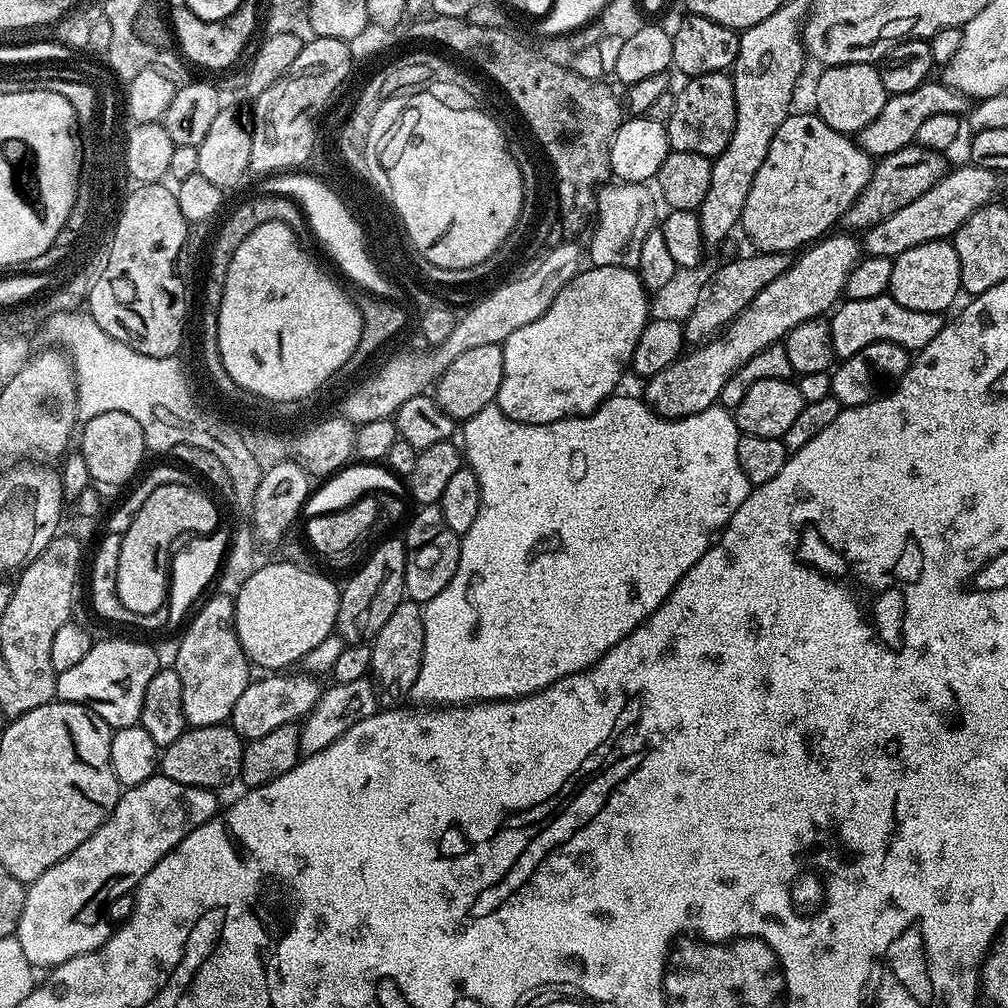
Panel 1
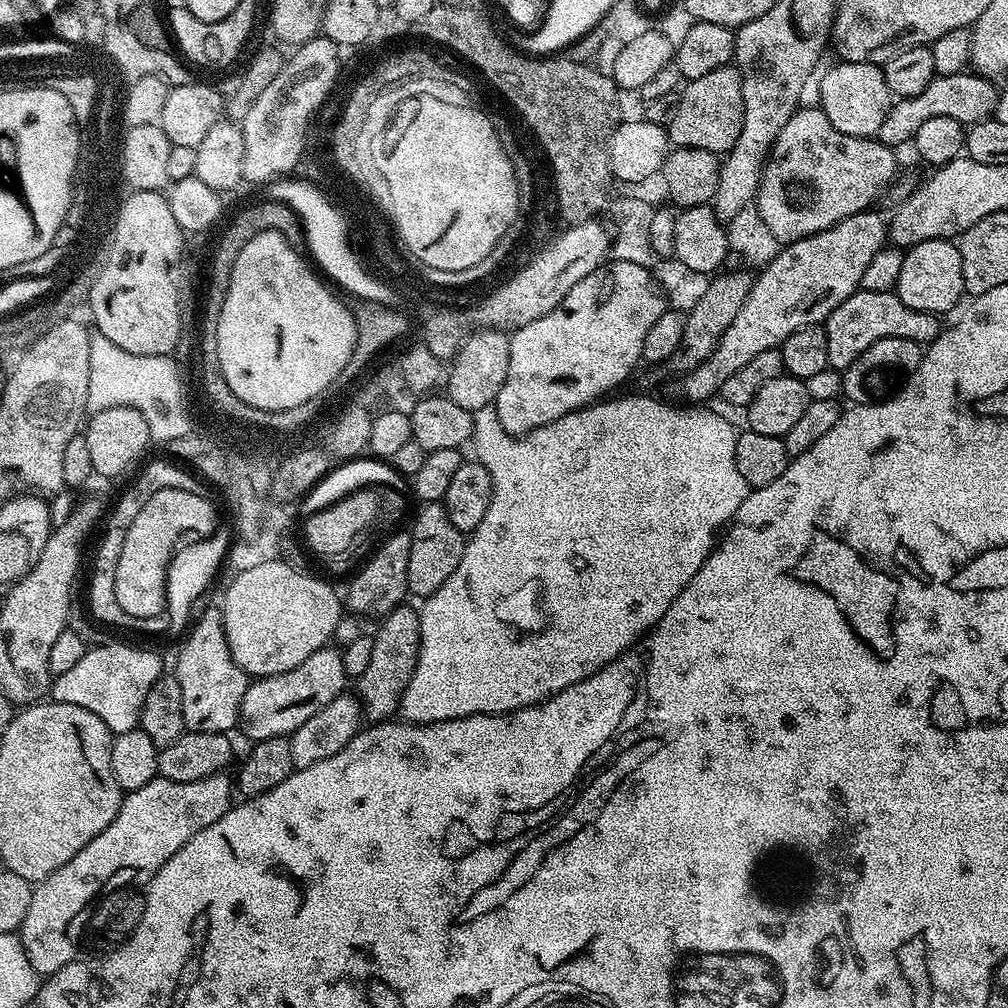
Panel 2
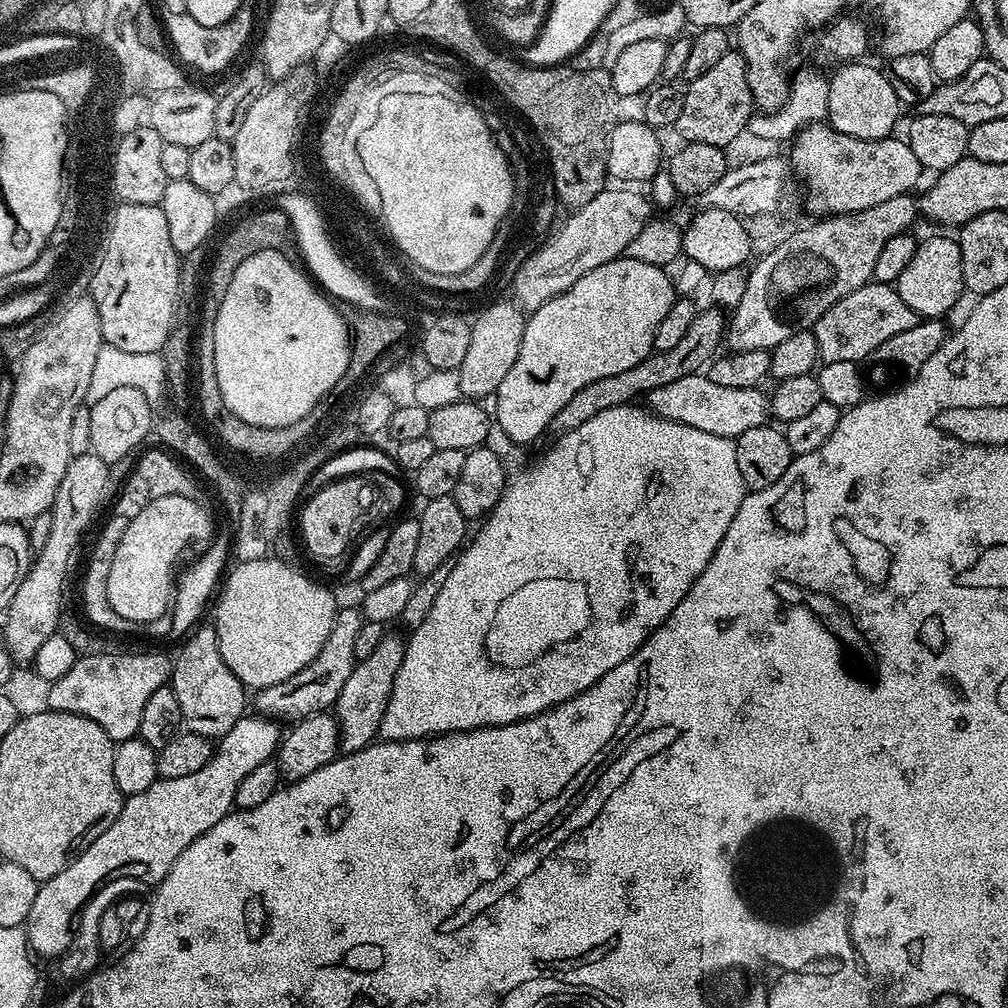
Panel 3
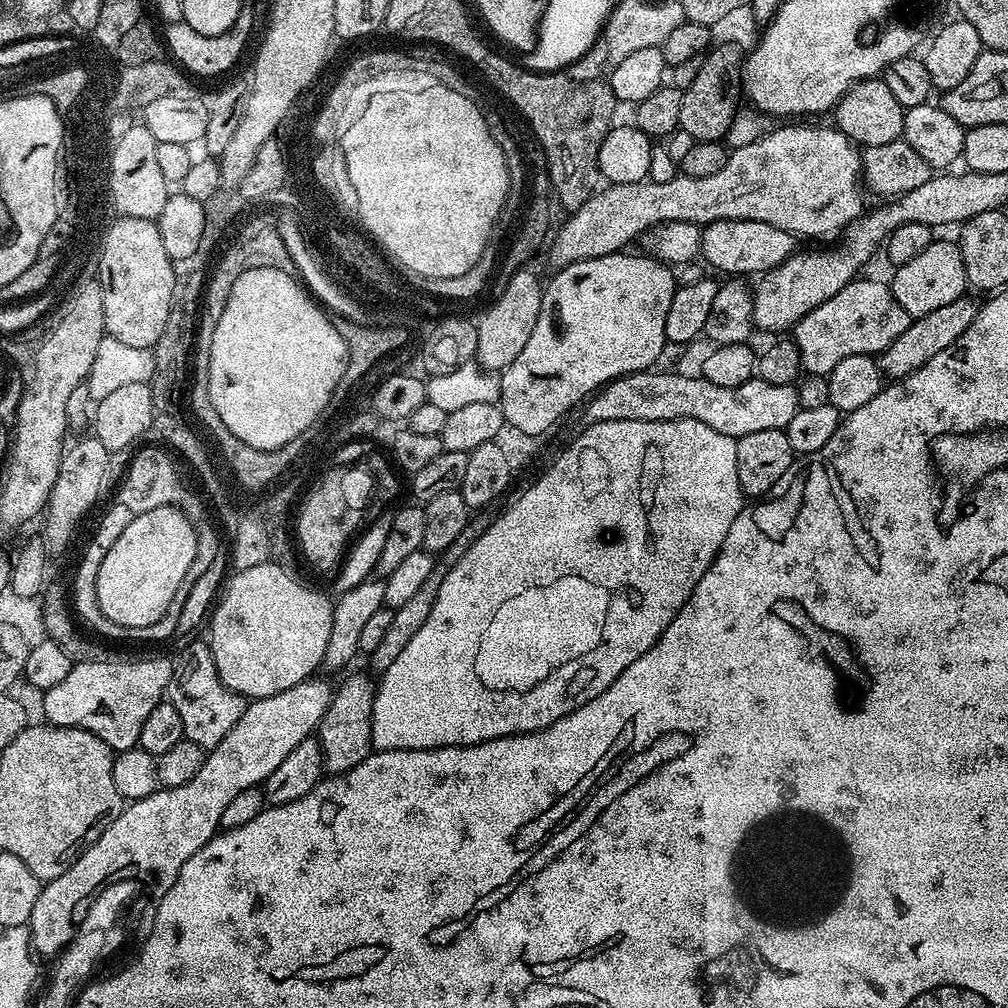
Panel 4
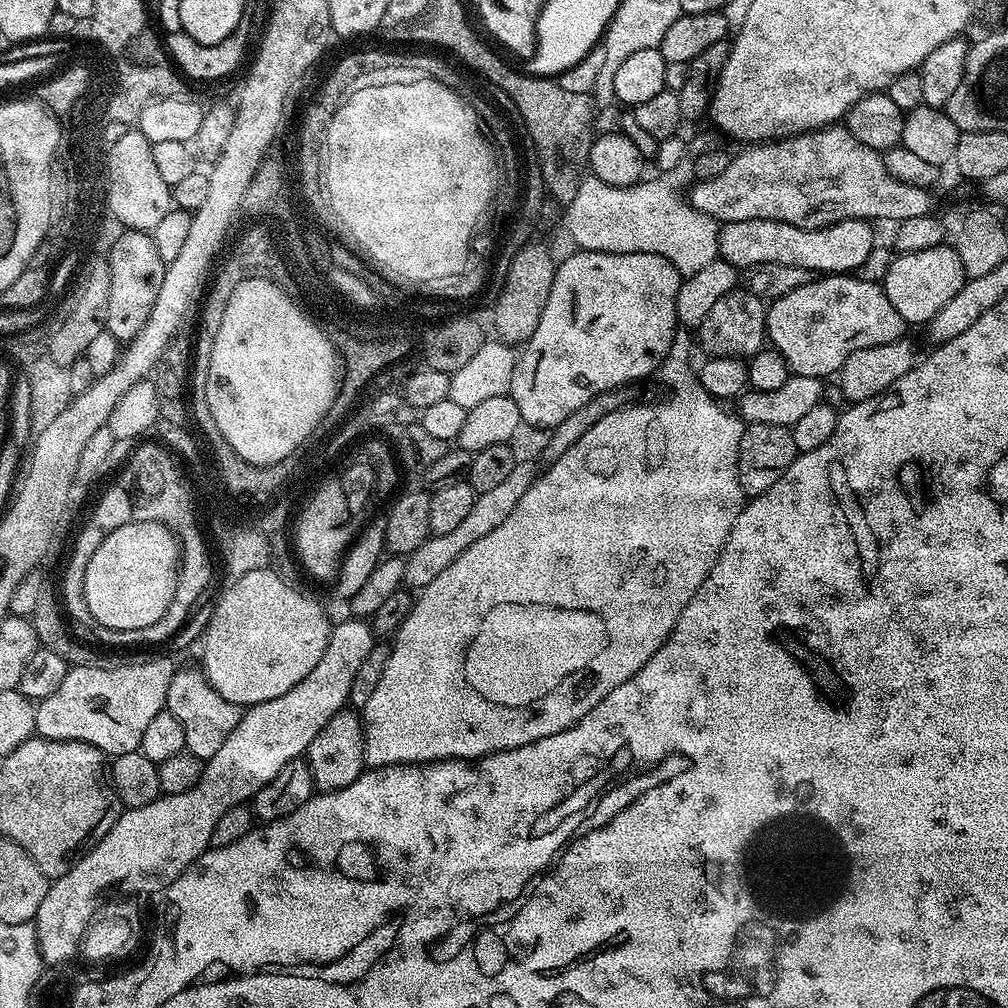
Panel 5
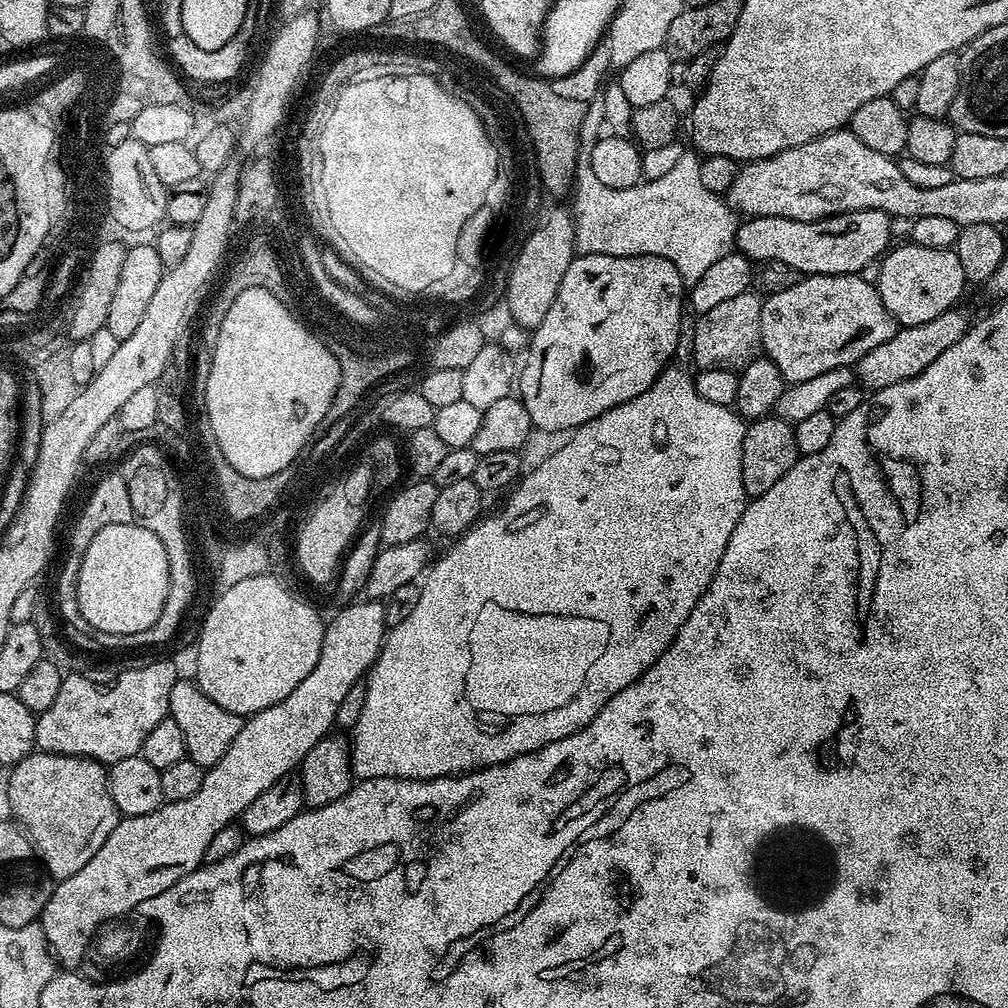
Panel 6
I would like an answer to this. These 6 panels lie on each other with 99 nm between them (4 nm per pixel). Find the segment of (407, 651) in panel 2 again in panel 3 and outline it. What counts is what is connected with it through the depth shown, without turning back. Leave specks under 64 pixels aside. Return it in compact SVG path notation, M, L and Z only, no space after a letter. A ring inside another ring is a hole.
M385 634L368 657L356 661L350 678L346 678L342 694L338 694L334 705L341 753L361 752L380 736L382 714L386 714L386 706L394 690L394 678L398 678L398 670L402 666L405 643L404 636Z

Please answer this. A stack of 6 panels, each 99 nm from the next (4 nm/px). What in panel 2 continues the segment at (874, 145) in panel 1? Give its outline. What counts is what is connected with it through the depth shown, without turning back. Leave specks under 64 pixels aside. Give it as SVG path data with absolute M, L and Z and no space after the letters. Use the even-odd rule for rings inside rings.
M965 70L949 76L936 76L922 90L922 94L897 99L886 114L878 133L880 143L889 146L915 141L918 129L929 118L954 118L959 124L971 126L980 120L987 120L995 113L998 88L989 77Z

